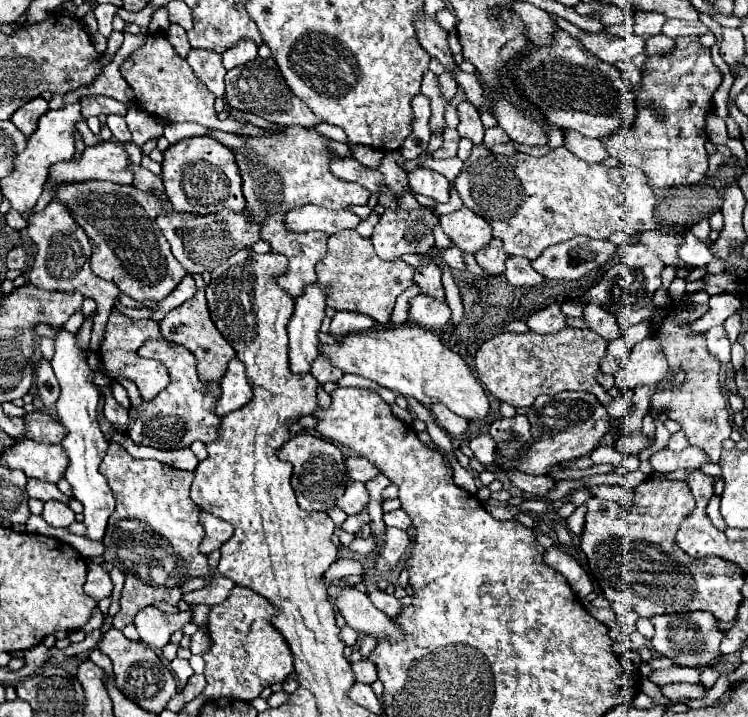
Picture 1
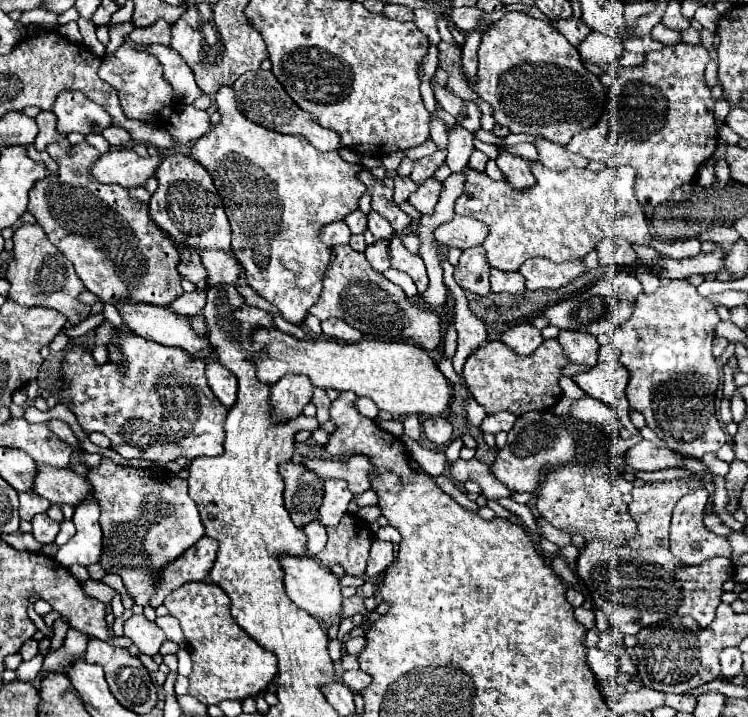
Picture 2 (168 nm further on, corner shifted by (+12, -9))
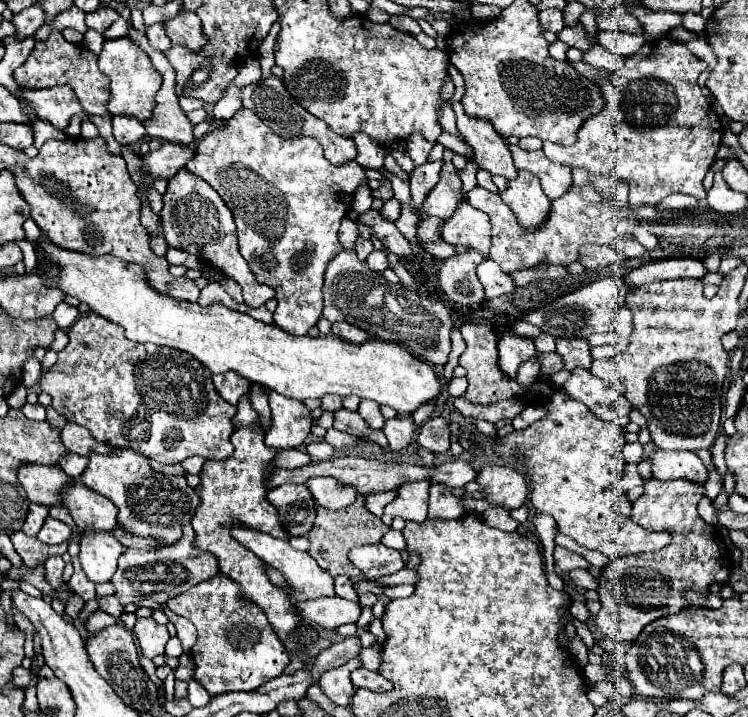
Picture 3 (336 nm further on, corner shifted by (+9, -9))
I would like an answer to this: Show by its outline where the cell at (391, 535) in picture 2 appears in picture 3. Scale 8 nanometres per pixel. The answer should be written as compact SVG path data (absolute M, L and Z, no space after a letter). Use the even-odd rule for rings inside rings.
M389 529L389 533L381 539L381 543L385 545L385 547L391 547L391 549L397 549L397 551L405 551L405 537L403 537L403 533L401 531L395 531L395 529Z

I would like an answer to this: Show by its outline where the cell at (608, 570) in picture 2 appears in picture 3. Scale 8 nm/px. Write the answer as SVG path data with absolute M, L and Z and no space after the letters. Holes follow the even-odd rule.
M655 477L645 481L643 495L633 503L631 519L649 531L671 531L673 541L667 549L655 553L641 553L641 555L627 555L621 559L613 559L609 567L601 571L601 579L599 579L601 611L595 619L595 627L605 637L615 641L635 641L647 623L681 611L681 607L687 605L683 597L685 591L709 593L711 581L723 583L729 579L731 561L727 559L729 557L727 545L723 543L719 531L713 525L711 525L711 533L707 533L707 523L697 515L697 503L703 497L703 491L705 491L703 485L691 485L691 481L659 481Z

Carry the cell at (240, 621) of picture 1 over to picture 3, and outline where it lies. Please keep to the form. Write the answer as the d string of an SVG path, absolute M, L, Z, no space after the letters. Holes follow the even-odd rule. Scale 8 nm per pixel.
M221 573L169 599L167 607L177 615L187 617L197 627L199 637L191 649L195 681L201 683L211 697L235 691L255 691L269 679L279 677L291 661L263 609L253 601L243 599L241 587Z

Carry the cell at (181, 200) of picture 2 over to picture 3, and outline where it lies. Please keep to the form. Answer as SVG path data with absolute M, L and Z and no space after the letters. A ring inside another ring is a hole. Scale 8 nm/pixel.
M181 169L175 177L169 179L169 187L167 193L163 195L163 209L159 217L161 217L161 233L169 243L169 247L183 249L203 259L211 267L217 267L229 279L237 281L243 289L243 299L249 307L261 307L265 305L267 299L275 297L275 289L259 283L251 273L247 261L239 253L233 213L223 203L219 193L215 193L215 189L207 185L207 181L195 177L193 173L187 173L187 169Z

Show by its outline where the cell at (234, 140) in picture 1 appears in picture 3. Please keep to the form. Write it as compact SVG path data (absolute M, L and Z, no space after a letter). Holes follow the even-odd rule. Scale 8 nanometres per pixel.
M51 31L47 39L35 39L35 47L29 55L29 59L15 69L15 81L19 87L25 89L43 89L43 87L55 87L55 85L69 85L83 111L89 115L103 115L107 113L107 101L109 101L109 81L97 67L97 55L91 53L85 45L73 45L63 39L59 31Z

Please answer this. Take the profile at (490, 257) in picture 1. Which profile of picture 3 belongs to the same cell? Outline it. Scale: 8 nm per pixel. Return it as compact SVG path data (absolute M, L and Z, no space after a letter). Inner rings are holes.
M475 249L443 261L439 271L439 285L451 301L459 305L473 305L483 301L483 287L477 279L477 265L481 261L483 255L475 253Z

